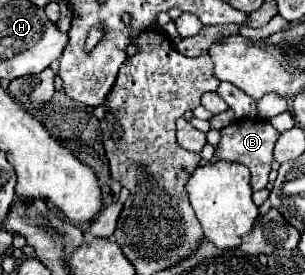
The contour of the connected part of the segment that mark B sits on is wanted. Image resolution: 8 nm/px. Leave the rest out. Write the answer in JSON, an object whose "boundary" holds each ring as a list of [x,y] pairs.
{"boundary":[[[241,120],[233,122],[225,128],[221,128],[221,142],[217,148],[217,158],[219,160],[229,160],[229,162],[241,162],[251,170],[251,180],[253,180],[253,190],[263,190],[267,184],[267,176],[271,170],[273,162],[273,146],[279,138],[279,132],[271,126],[269,120],[265,122],[253,122],[253,120]]]}

